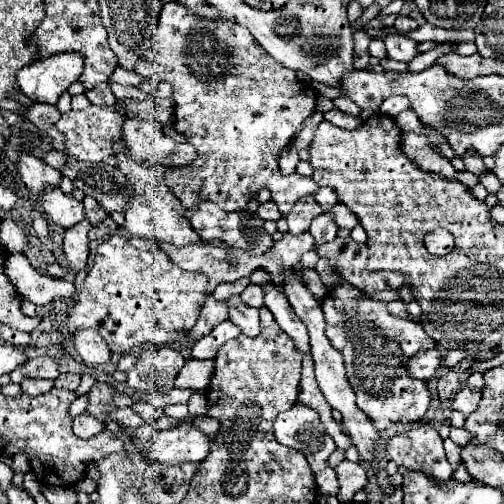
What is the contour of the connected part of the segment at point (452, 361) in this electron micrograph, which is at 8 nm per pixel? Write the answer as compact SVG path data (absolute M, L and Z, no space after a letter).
M461 349L450 350L444 357L443 366L451 368L455 367L457 363L465 359L468 355L468 352Z

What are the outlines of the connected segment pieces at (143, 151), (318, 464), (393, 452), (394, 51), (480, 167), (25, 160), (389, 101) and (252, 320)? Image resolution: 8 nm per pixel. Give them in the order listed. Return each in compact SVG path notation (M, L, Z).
M128 118L124 122L124 140L128 152L146 166L166 166L166 158L176 152L176 142L162 132L162 124L154 120Z
M296 402L288 412L282 412L276 418L274 434L280 444L306 456L316 480L326 480L326 468L330 468L326 460L336 450L336 444L312 408Z
M420 422L418 428L392 436L384 456L396 466L420 470L438 480L452 478L452 464L444 454L442 438L432 422Z
M386 36L384 38L386 50L388 50L388 58L390 60L400 60L400 62L412 62L418 56L418 46L420 42L410 40L406 36Z
M466 152L466 154L462 156L462 160L464 160L464 166L466 166L466 170L468 170L468 172L472 172L472 174L476 174L476 176L480 176L482 172L486 172L486 168L484 168L484 162L482 162L482 156Z
M20 154L18 172L20 172L24 184L38 194L42 194L48 186L58 186L62 180L62 176L52 166L48 166L46 162L42 162L30 154Z
M390 96L390 98L386 98L386 100L382 102L380 112L386 114L386 116L390 116L390 118L396 118L400 112L404 112L404 110L408 110L408 108L410 108L408 98L404 98L404 96Z
M240 296L228 298L228 304L232 308L230 320L242 330L242 334L248 334L248 338L256 338L260 334L260 320L258 320L258 308L248 308L240 302Z

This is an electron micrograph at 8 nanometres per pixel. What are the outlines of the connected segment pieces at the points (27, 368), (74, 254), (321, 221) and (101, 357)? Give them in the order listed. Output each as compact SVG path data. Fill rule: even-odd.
M44 354L44 356L36 356L36 358L30 358L26 364L18 366L12 374L10 374L10 380L14 384L20 384L22 378L30 376L30 378L58 378L58 360L50 354Z
M82 220L78 226L72 226L64 232L64 258L66 268L72 272L82 272L88 258L88 230L92 224Z
M322 212L310 224L310 234L314 236L316 244L324 244L324 242L334 240L336 232L338 232L338 226L336 226L336 222L334 222L330 212Z
M80 330L74 336L74 346L76 346L80 358L84 360L84 364L90 364L90 366L106 364L112 358L106 342L94 330Z

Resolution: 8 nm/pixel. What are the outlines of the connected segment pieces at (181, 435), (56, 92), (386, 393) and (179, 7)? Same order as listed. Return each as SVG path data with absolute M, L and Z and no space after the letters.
M172 428L158 430L150 440L150 456L160 464L186 464L202 462L210 450L210 438L206 438L198 428Z
M52 54L40 58L16 74L18 88L34 102L56 104L58 96L80 78L82 62L82 54Z
M334 270L334 272L338 276L338 284L334 284L326 290L320 306L326 316L326 336L332 342L332 346L336 346L336 350L344 356L346 378L356 394L358 408L374 422L376 430L384 430L394 422L422 420L432 402L432 394L424 380L416 380L416 378L408 376L408 358L414 356L418 350L436 348L436 342L424 332L422 322L412 322L412 320L402 320L398 316L392 316L388 312L388 302L368 298L358 288L344 284L344 278L340 276L338 270Z
M168 2L168 4L162 6L162 12L160 12L158 30L156 30L156 42L152 44L152 48L148 48L148 50L144 52L144 56L140 58L140 62L136 64L134 70L136 70L136 74L140 74L144 80L150 80L150 82L154 82L154 84L158 84L158 82L168 82L168 84L172 84L174 128L176 128L180 134L188 136L188 142L194 144L196 150L198 150L198 158L196 158L190 166L166 170L166 174L164 174L166 186L176 194L176 198L178 198L184 206L192 206L196 200L206 198L206 200L212 200L214 204L218 204L218 206L220 206L222 210L226 210L226 212L246 210L248 204L250 204L250 198L252 198L258 190L268 188L268 190L272 192L272 200L278 204L280 212L284 212L284 216L286 216L286 214L294 208L294 204L298 202L298 198L302 198L302 196L306 196L306 194L310 194L310 196L316 194L316 190L318 190L316 182L312 182L312 180L308 180L308 178L302 178L302 176L284 176L284 174L280 172L280 168L278 168L278 156L280 156L280 152L282 152L286 146L290 146L294 134L302 128L302 122L304 122L308 116L312 116L314 110L316 110L316 108L314 108L314 90L302 88L300 80L296 78L296 74L294 74L290 68L282 66L280 62L272 60L268 54L264 54L264 50L260 48L260 45L246 27L240 26L240 24L234 24L234 22L224 22L224 20L200 18L198 14L190 12L184 4L180 4L180 2Z

